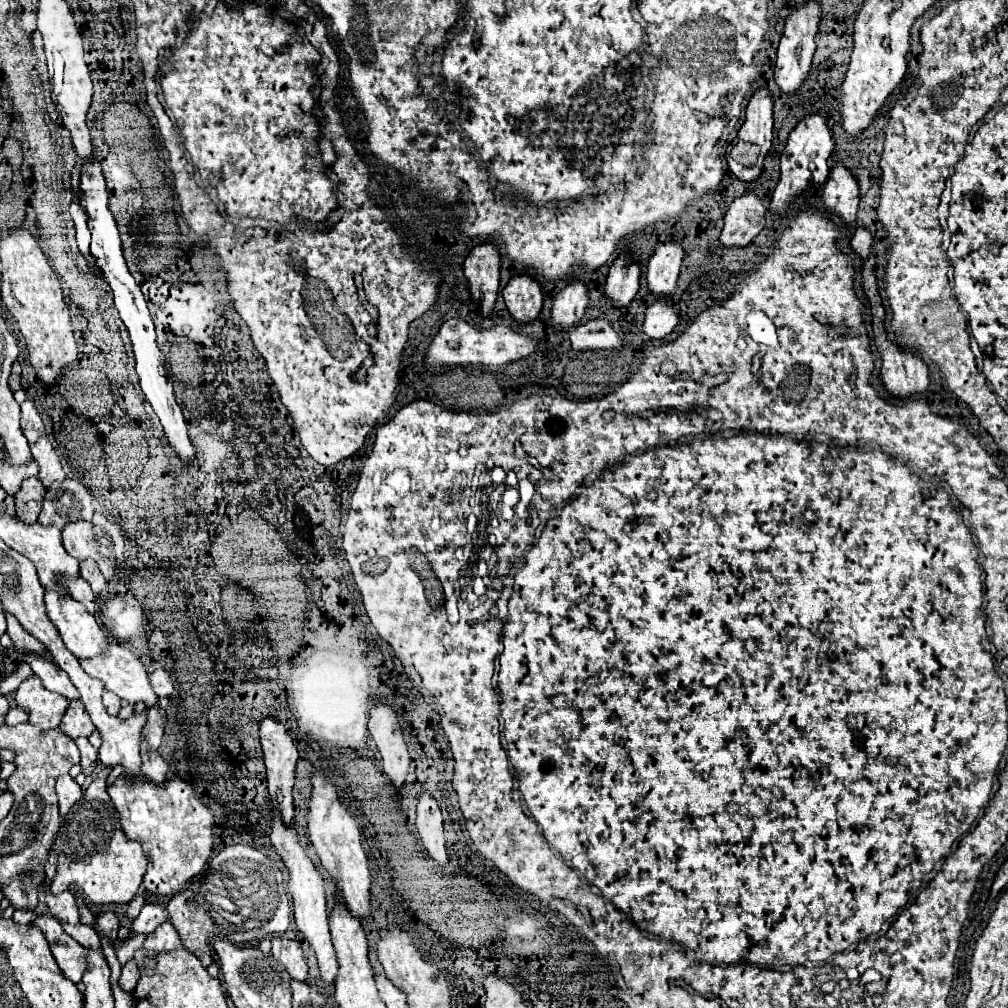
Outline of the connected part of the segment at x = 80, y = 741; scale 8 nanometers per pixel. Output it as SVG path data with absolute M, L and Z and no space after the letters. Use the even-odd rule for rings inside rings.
M76 738L76 746L80 748L80 754L82 754L82 760L80 760L82 768L88 768L90 764L96 762L98 750L88 742L88 738Z

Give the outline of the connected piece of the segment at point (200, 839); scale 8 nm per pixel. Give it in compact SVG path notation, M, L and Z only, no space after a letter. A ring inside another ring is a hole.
M122 774L108 786L108 794L118 810L122 832L128 840L140 842L148 856L148 870L142 880L148 896L174 896L190 878L202 872L212 854L214 816L184 780L176 778L156 786L148 780L132 780Z

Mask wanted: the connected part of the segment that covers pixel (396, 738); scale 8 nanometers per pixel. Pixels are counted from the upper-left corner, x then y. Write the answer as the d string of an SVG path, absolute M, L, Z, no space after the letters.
M376 704L370 710L370 720L368 720L368 730L372 738L378 744L378 752L382 756L382 768L384 774L392 780L396 788L404 786L408 766L410 766L410 756L406 750L406 742L400 732L398 718L392 708L386 704Z

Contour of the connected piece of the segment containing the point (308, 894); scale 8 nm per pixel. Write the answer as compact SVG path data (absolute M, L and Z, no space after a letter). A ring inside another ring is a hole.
M274 814L270 816L272 824L270 824L270 846L276 848L276 852L280 854L280 858L284 860L288 872L290 872L290 880L288 880L288 888L292 892L294 898L294 920L298 924L298 930L302 932L302 936L312 944L316 958L318 958L318 966L320 966L320 980L326 986L334 986L336 974L338 974L338 962L336 962L336 954L334 954L334 946L330 942L330 932L328 932L328 912L326 912L326 902L324 896L320 896L320 874L314 868L312 860L306 856L304 848L298 842L296 830L292 826L284 826L280 822L280 816Z

